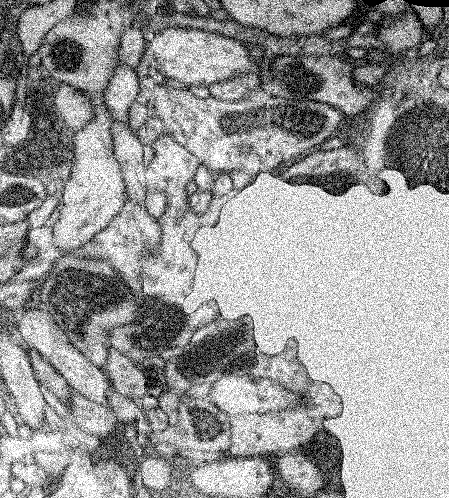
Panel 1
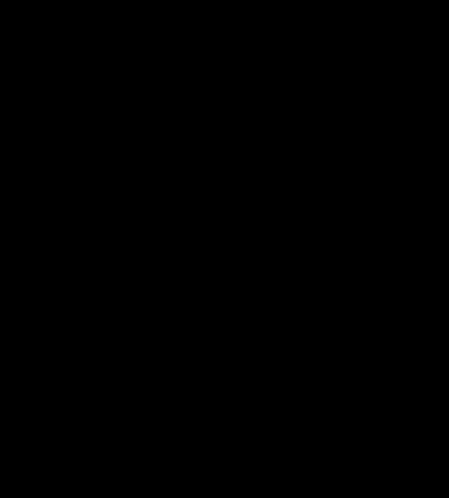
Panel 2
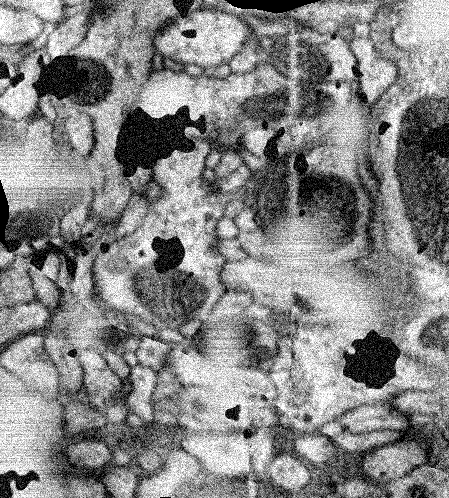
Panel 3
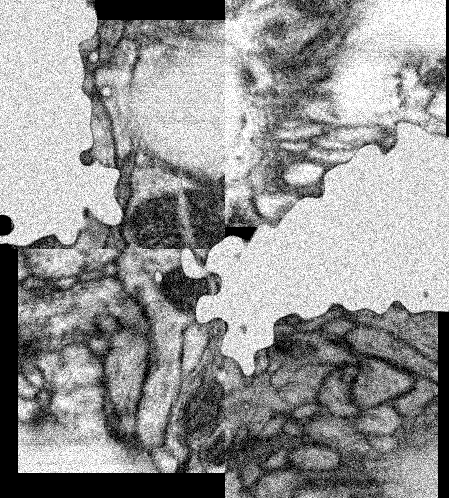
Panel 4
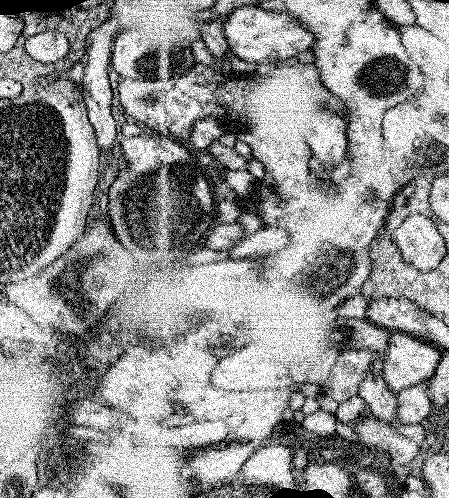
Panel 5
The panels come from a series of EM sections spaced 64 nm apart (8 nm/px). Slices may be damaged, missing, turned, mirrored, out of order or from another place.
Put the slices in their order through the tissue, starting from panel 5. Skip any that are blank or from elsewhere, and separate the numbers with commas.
5, 4, 3, 1

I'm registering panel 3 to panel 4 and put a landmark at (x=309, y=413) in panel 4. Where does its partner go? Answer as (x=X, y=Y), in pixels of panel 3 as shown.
(x=87, y=407)

